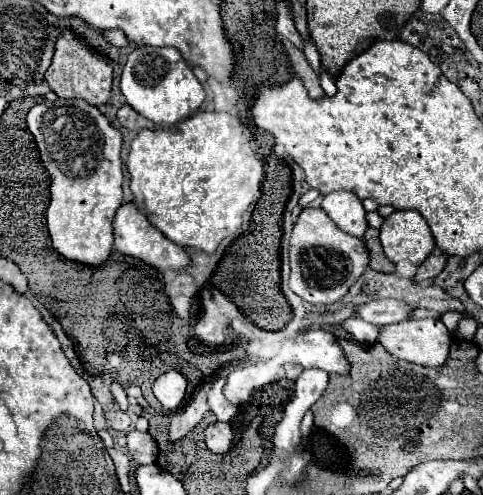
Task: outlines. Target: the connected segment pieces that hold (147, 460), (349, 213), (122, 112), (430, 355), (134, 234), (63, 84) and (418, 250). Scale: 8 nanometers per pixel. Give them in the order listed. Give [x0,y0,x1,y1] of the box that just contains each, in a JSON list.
[[127,431,157,465],[321,191,367,237],[117,105,155,131],[375,319,451,367],[113,203,191,271],[45,29,113,107],[381,211,435,265]]

